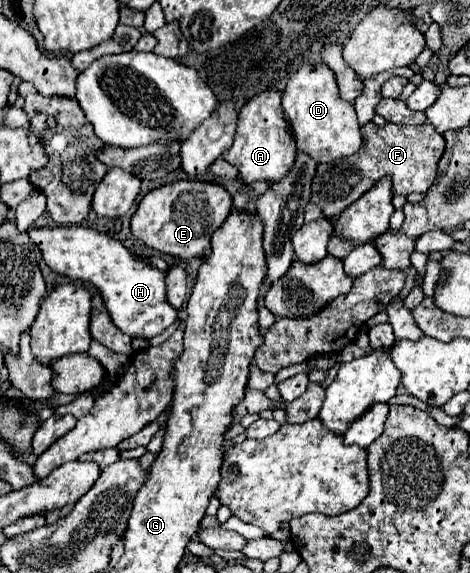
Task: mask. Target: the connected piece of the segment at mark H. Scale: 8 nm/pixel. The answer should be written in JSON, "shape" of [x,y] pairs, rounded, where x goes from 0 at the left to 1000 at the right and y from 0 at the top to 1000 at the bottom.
{"shape":[[[91,394],[62,398],[57,408],[109,471],[202,499],[240,565],[279,590],[317,593],[377,558],[377,541],[351,524],[351,475],[326,468],[313,454],[287,450],[253,419],[177,394]]]}

